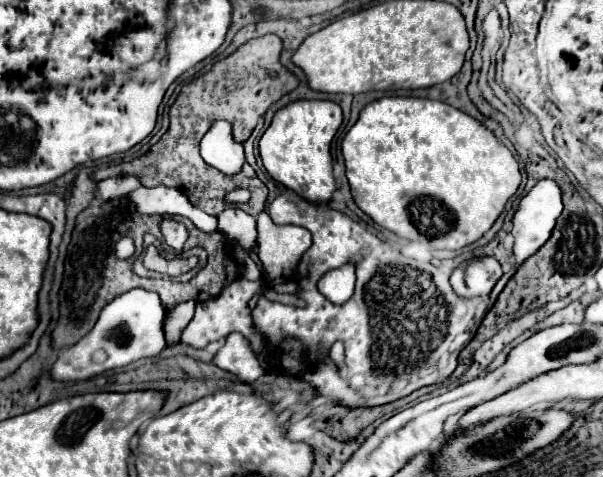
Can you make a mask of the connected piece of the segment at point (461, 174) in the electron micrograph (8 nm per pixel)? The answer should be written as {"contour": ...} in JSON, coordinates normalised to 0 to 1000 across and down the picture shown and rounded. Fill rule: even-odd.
{"contour":[[[637,203],[607,220],[567,296],[567,325],[587,426],[660,497],[710,509],[720,522],[763,522],[796,501],[866,379],[859,338],[816,275],[779,241],[716,208]]]}

